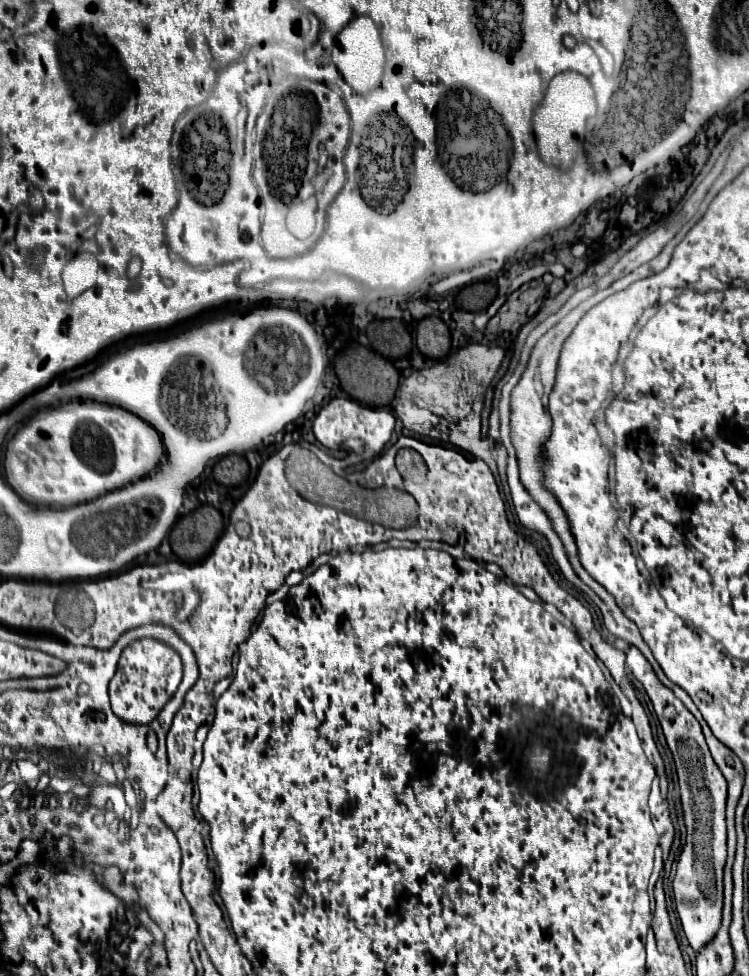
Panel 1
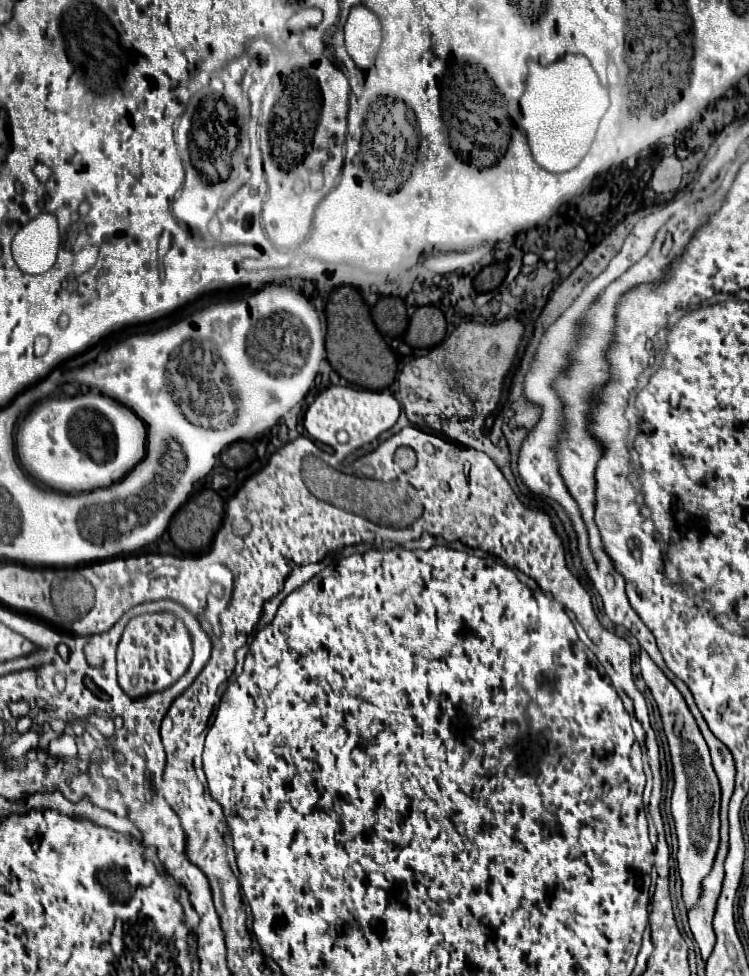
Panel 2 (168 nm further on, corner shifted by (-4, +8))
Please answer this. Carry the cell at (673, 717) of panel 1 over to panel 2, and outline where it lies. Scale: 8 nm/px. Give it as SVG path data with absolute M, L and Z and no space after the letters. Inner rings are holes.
M646 652L640 654L640 668L646 686L650 688L662 718L662 728L668 738L670 758L672 758L672 776L674 776L674 790L670 800L670 814L676 824L678 836L678 872L682 878L682 896L686 908L692 908L700 896L700 882L710 872L716 850L718 850L718 808L720 808L720 784L712 768L708 746L676 686L664 676L664 672L648 658Z

